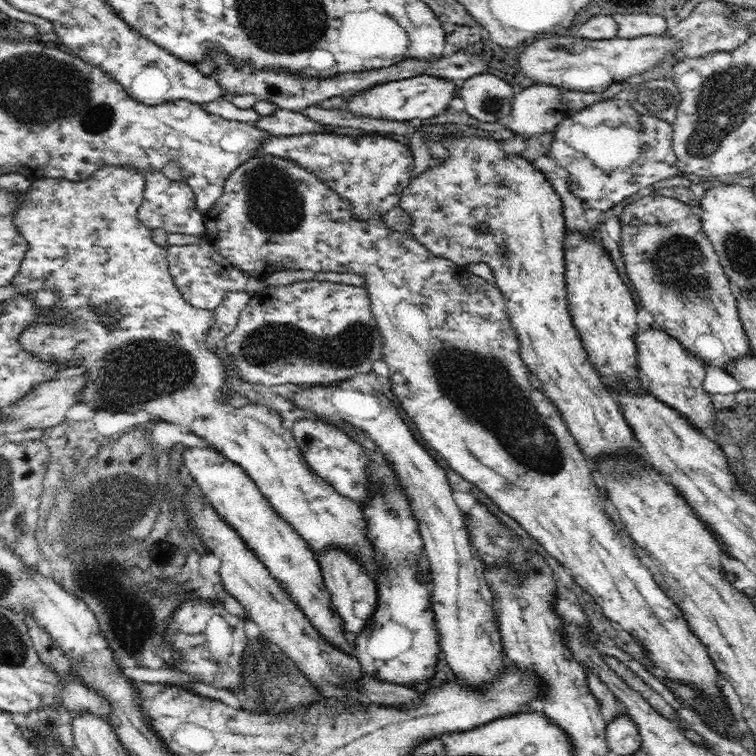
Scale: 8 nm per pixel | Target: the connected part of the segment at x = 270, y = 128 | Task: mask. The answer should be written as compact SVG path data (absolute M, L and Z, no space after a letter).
M280 108L276 109L275 114L261 117L254 125L260 130L263 130L263 132L274 135L275 137L325 132L325 126L314 122L308 116L300 112L296 113L293 110Z

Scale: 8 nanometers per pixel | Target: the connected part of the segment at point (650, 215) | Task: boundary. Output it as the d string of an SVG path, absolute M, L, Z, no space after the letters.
M643 192L623 208L619 222L626 271L640 296L642 308L652 313L657 327L677 338L686 350L710 366L724 369L728 362L753 352L738 314L736 297L730 290L730 280L714 245L702 230L701 219L692 213L691 204L655 192Z

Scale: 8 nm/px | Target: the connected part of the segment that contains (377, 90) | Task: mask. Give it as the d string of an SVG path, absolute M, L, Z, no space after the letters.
M418 74L412 78L382 83L372 89L356 93L347 102L345 111L354 116L369 116L375 119L388 121L420 121L429 119L444 112L450 101L455 97L456 83L438 76Z

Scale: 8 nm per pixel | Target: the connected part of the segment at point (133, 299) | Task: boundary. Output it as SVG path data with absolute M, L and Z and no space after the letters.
M106 165L80 182L66 179L31 181L30 188L20 194L24 200L14 214L14 226L26 239L27 250L12 287L18 296L30 295L35 299L40 290L50 290L56 298L50 307L38 306L42 309L42 318L26 326L18 342L26 352L42 361L56 363L60 368L84 368L86 384L82 386L76 404L89 403L96 410L128 414L146 410L150 416L180 425L203 438L208 446L242 467L274 510L298 531L316 554L330 548L343 548L363 562L370 574L376 574L374 545L366 537L367 521L361 503L340 495L310 469L292 431L284 428L277 411L258 402L236 408L228 403L228 398L223 398L229 389L227 359L218 356L205 343L215 314L192 306L175 285L169 271L166 246L156 245L152 230L137 217L144 189L145 174L140 169Z

